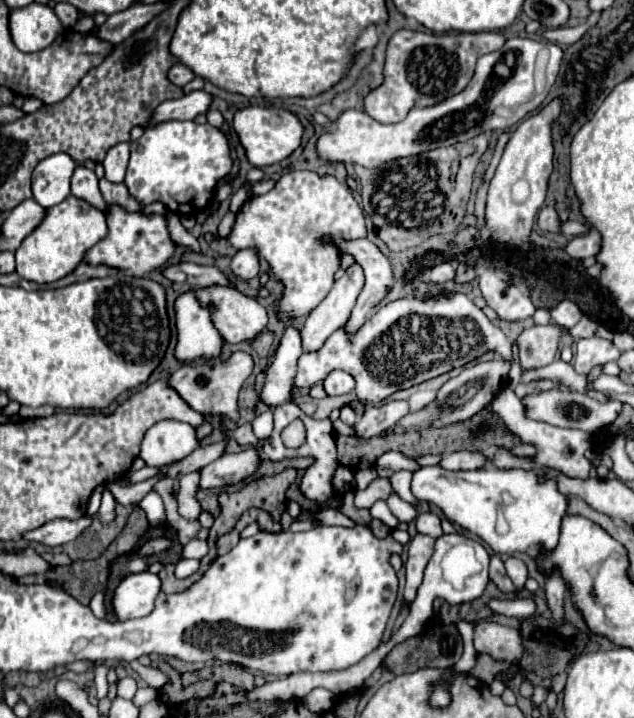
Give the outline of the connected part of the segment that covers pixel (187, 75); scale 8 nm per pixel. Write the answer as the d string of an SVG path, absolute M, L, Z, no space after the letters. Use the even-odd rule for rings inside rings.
M177 62L177 64L173 64L171 68L169 68L169 80L175 84L175 86L185 86L187 82L191 82L193 78L195 78L195 74L187 68L187 66L183 66L181 62Z

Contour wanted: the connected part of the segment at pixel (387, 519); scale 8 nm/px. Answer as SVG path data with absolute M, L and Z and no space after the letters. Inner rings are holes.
M377 501L370 509L370 514L376 519L385 522L385 524L391 528L391 530L395 530L395 526L397 526L397 518L391 514L389 508L385 501Z

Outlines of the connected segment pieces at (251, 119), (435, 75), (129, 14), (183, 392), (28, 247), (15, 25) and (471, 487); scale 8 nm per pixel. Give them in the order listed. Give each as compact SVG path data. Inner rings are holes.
M241 108L235 112L233 128L239 136L241 146L245 148L247 160L253 166L269 166L287 158L299 144L303 136L303 124L290 111L280 108Z
M397 30L385 54L383 82L379 88L371 90L363 98L363 110L377 122L401 122L411 106L433 106L441 102L447 94L461 92L473 72L479 56L497 52L505 44L499 32L477 32L477 34L433 34L433 32L413 32Z
M157 2L157 4L133 4L127 10L121 10L117 14L107 16L105 24L93 28L93 32L95 32L97 38L101 38L101 40L105 40L109 44L119 44L125 38L129 38L129 34L133 34L135 30L145 26L163 8L165 8L163 2Z
M235 352L229 360L217 364L215 368L209 368L205 364L199 366L181 366L177 372L173 372L169 376L169 386L173 386L173 390L177 390L177 394L187 402L187 406L191 406L193 410L197 410L205 420L201 422L201 426L197 426L197 440L203 440L207 436L211 436L213 432L213 420L231 420L237 422L239 420L239 390L243 386L243 382L251 376L253 372L253 360L249 354L245 352Z
M67 196L61 204L51 206L45 212L43 222L17 248L17 274L25 280L33 280L39 284L55 282L73 272L75 266L81 262L85 250L95 246L105 236L105 214L81 198Z
M31 2L29 6L11 10L9 30L21 52L39 52L61 34L63 26L49 6Z
M427 466L413 472L411 492L417 500L437 504L445 512L447 520L483 538L493 548L493 552L525 552L531 558L537 558L543 550L553 550L557 546L561 518L567 510L567 496L557 492L553 480L539 484L535 472L525 470L481 468L451 472L441 466ZM499 518L503 518L503 530L497 526Z

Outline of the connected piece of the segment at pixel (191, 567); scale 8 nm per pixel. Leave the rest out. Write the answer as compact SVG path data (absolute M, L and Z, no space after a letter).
M179 560L175 566L177 578L189 578L199 570L199 560Z

